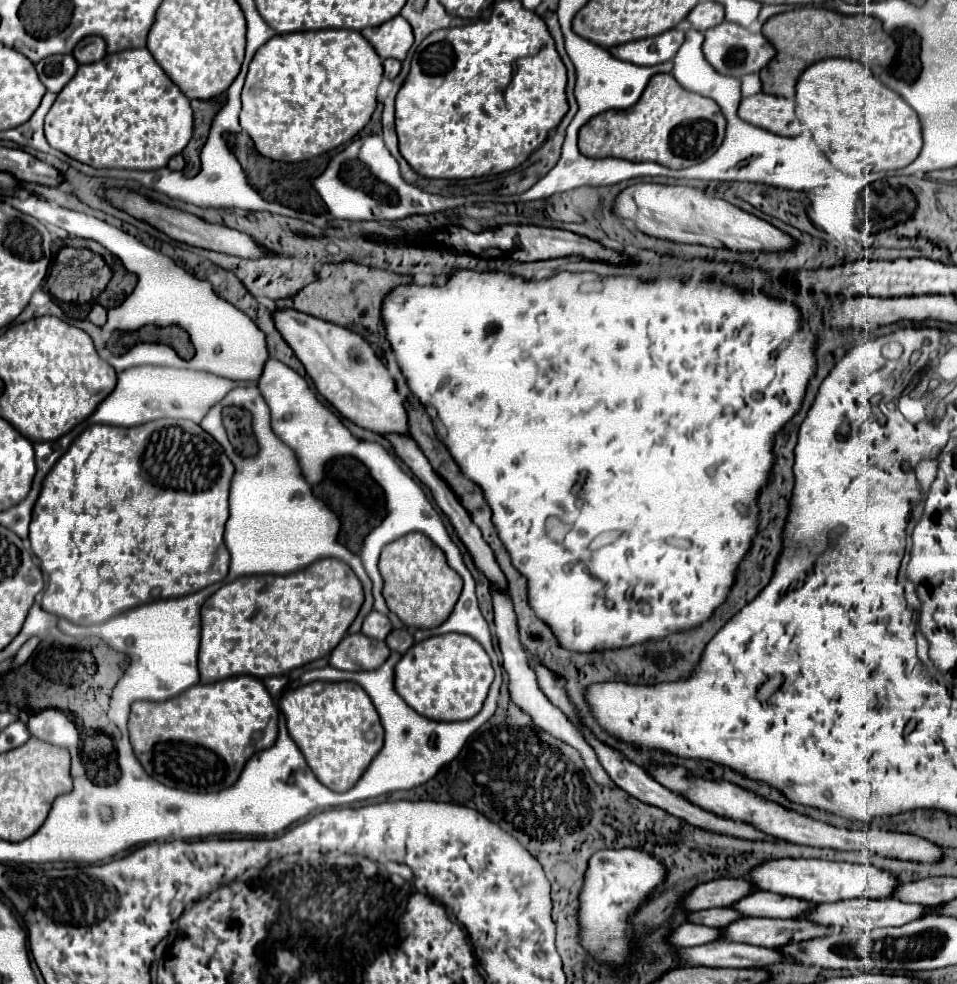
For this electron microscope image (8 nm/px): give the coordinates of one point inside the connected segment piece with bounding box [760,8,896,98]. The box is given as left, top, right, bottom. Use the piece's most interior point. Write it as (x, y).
(802, 37)

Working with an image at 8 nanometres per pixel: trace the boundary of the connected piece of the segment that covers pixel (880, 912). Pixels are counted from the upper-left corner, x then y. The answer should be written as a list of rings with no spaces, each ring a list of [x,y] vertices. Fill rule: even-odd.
[[[856,898],[856,900],[842,900],[842,902],[834,902],[834,904],[824,904],[822,908],[818,908],[818,912],[814,912],[814,916],[806,916],[806,918],[812,922],[818,922],[818,924],[838,924],[844,930],[872,932],[874,928],[882,928],[882,926],[904,926],[912,920],[918,920],[922,916],[932,914],[934,910],[936,910],[934,906],[908,904],[898,898],[886,898],[886,900]]]

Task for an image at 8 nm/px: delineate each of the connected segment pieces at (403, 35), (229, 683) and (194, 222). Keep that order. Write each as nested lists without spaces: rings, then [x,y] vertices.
[[[396,16],[390,22],[376,28],[364,28],[362,36],[374,46],[374,50],[382,60],[396,58],[402,62],[410,46],[414,44],[412,28],[402,16]]]
[[[252,676],[196,684],[166,702],[134,702],[128,720],[130,744],[144,770],[158,782],[188,792],[220,792],[230,788],[256,750],[270,748],[278,736],[278,706],[264,682]]]
[[[108,188],[104,192],[104,198],[118,210],[124,210],[126,214],[134,216],[136,220],[142,220],[146,224],[150,224],[152,228],[164,232],[166,236],[170,236],[172,240],[178,240],[178,242],[184,242],[184,244],[190,244],[190,246],[196,246],[196,248],[206,248],[206,250],[214,250],[214,252],[222,252],[222,254],[228,254],[228,256],[238,256],[238,258],[262,258],[266,254],[270,254],[268,248],[264,248],[262,244],[258,244],[252,236],[240,232],[240,230],[234,230],[234,228],[228,228],[228,226],[222,226],[222,224],[212,224],[212,222],[206,222],[194,214],[188,214],[188,212],[182,212],[178,208],[172,208],[172,206],[164,206],[156,200],[150,200],[134,190],[128,190],[128,188]]]

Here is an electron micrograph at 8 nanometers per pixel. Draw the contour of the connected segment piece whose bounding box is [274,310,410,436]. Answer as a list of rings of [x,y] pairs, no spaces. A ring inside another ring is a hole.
[[[280,310],[274,312],[274,322],[282,332],[282,338],[294,350],[296,358],[306,368],[312,378],[316,390],[350,422],[356,426],[370,430],[374,434],[398,434],[410,436],[408,430],[408,412],[404,402],[396,390],[394,378],[388,374],[384,362],[374,354],[374,350],[364,344],[356,332],[342,328],[338,324],[322,322],[314,316],[306,316],[296,310]],[[350,350],[358,350],[362,354],[362,364],[354,364],[350,360]]]

